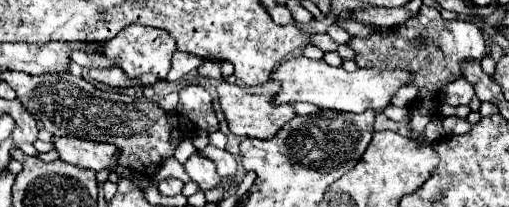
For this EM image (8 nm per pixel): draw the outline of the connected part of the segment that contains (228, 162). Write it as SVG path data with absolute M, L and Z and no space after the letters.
M209 145L203 151L199 151L199 155L211 159L217 165L219 175L235 175L235 171L237 171L237 161L229 151L223 151L223 149L217 149L217 147Z

